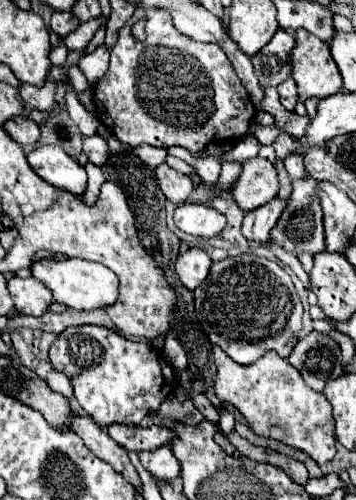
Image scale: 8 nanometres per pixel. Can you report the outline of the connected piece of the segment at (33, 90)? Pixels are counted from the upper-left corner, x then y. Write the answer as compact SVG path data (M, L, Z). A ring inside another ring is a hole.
M46 83L44 87L34 85L20 87L20 97L34 109L50 109L54 105L54 93L56 93L54 83Z

